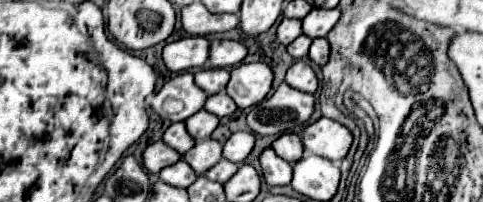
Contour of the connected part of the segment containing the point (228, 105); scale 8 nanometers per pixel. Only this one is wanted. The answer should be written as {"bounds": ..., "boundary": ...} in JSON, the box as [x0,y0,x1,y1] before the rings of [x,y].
{"bounds":[204,91,238,117],"boundary":[[[220,91],[220,93],[210,95],[210,97],[206,99],[204,109],[206,109],[208,113],[216,115],[216,117],[226,117],[226,115],[232,115],[238,107],[236,107],[236,103],[228,97],[226,91]]]}

